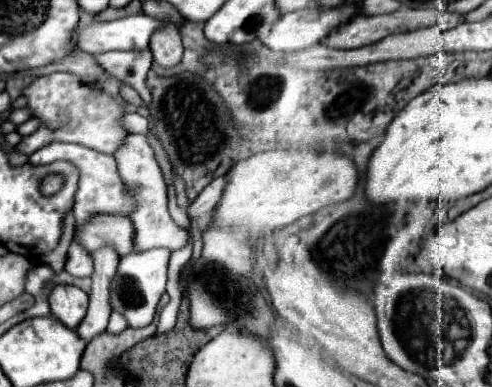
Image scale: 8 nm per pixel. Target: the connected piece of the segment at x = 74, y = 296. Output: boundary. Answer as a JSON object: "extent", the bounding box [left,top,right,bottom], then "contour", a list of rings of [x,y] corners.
{"extent":[49,285,89,329],"contour":[[[55,285],[49,295],[51,313],[71,329],[75,329],[85,317],[87,303],[89,303],[87,293],[73,285]]]}

